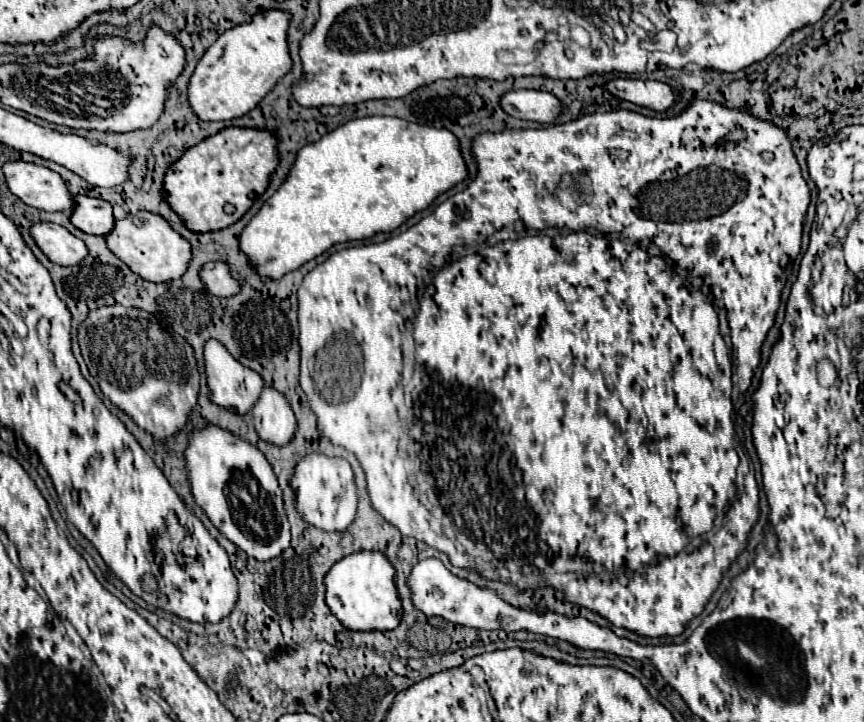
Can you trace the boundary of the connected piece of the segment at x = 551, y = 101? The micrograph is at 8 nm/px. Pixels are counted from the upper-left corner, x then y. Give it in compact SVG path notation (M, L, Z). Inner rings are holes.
M512 90L502 96L502 108L514 118L532 122L554 122L562 112L562 102L550 92L540 90Z

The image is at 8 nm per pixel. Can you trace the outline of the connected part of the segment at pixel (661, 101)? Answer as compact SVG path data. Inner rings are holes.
M616 78L606 84L606 88L632 104L656 110L656 112L666 112L678 98L678 92L672 90L664 82L656 80L638 80L638 78Z

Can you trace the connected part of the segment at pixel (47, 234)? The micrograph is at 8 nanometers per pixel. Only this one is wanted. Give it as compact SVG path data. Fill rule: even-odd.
M40 222L30 228L32 238L40 246L40 250L60 266L74 266L82 258L86 258L88 250L86 244L70 234L64 226L52 224L52 222Z

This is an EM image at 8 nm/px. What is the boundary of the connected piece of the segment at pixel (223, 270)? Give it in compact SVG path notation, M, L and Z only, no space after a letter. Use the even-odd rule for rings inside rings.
M208 262L200 272L210 294L234 296L240 292L240 280L232 274L226 262Z

